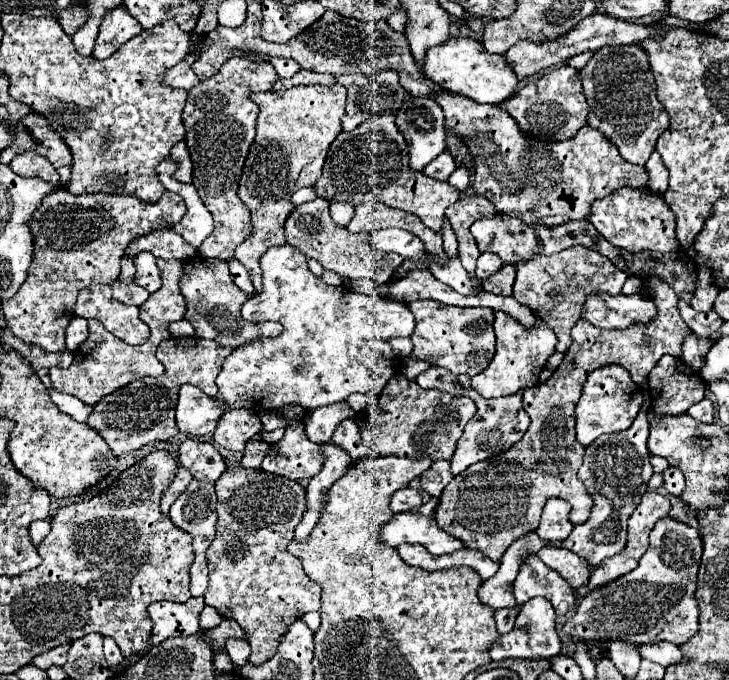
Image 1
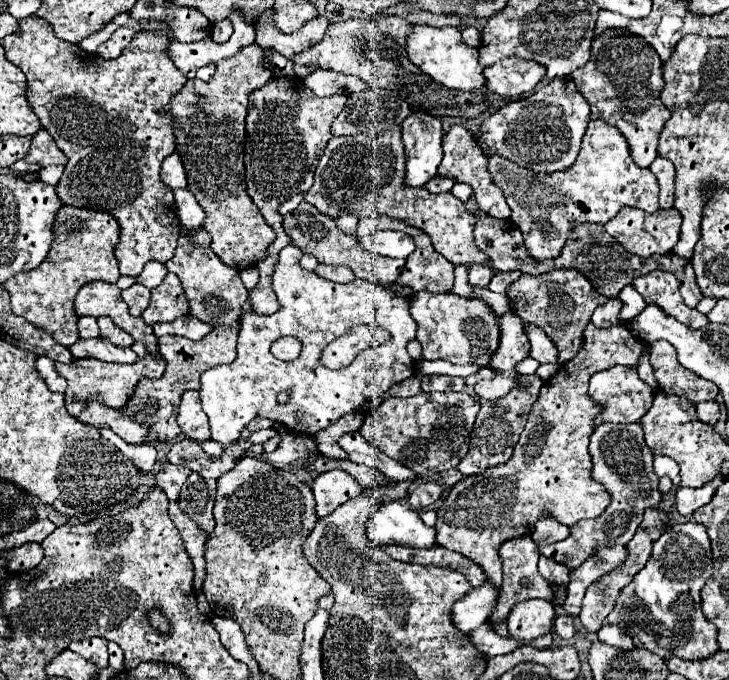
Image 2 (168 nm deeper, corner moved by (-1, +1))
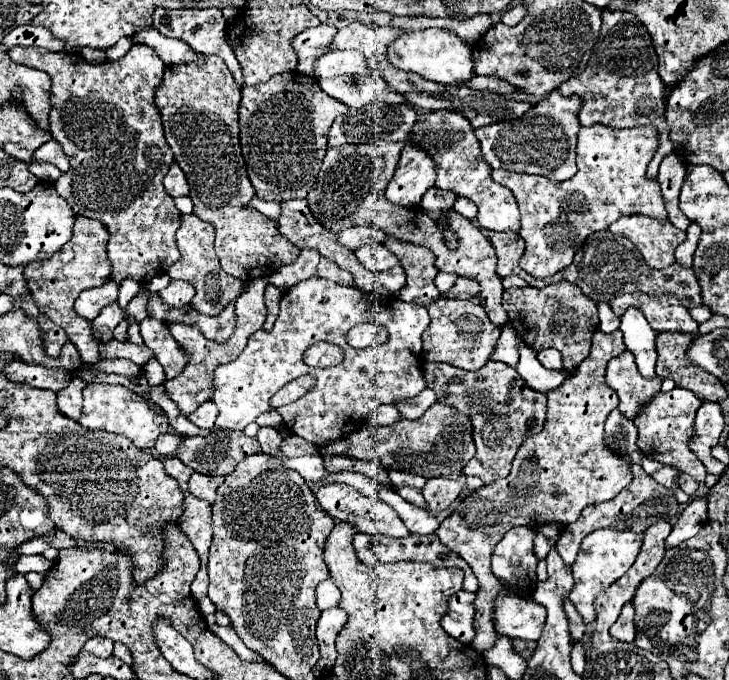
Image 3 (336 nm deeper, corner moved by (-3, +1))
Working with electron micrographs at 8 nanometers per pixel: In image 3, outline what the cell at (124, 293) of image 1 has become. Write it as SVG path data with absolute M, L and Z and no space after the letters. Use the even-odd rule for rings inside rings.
M137 295L135 299L129 301L129 305L127 305L127 315L133 317L135 323L141 323L141 321L147 317L147 311L145 311L147 301L149 301L149 295L141 295L141 299L139 299L139 295Z

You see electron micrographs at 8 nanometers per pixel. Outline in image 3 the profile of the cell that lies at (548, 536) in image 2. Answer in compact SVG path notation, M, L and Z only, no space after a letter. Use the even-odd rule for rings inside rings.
M535 535L535 545L533 545L533 553L537 555L537 559L545 559L547 557L547 553L549 553L549 549L551 549L551 543L543 537L543 535Z

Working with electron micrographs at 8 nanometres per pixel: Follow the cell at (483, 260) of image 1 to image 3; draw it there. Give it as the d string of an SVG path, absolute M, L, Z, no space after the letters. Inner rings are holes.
M459 277L457 283L449 291L445 291L441 295L447 297L447 299L473 299L477 293L479 293L479 283L477 281Z

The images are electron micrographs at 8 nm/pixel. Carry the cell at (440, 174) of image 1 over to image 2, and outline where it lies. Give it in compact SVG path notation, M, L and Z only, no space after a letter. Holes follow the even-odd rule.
M435 175L425 187L431 191L431 193L441 193L441 191L451 191L451 187L455 185L455 179L447 179L443 175Z

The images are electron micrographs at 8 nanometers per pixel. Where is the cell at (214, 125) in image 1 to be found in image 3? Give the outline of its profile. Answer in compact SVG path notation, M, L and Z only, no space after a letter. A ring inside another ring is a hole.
M217 55L205 57L201 61L167 65L163 83L155 91L155 103L161 113L165 139L175 153L177 165L183 169L191 185L189 197L195 207L193 213L201 221L207 221L215 227L215 251L223 271L249 283L255 277L269 277L273 271L277 271L277 267L283 267L285 263L293 263L293 259L297 259L301 251L299 247L289 243L289 239L277 233L277 225L273 225L273 221L269 221L265 215L261 215L249 205L251 197L255 195L255 189L247 177L239 145L239 101L241 91L237 89L227 65Z

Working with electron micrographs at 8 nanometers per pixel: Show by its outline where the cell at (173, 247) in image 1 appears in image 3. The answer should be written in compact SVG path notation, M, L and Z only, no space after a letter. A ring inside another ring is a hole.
M133 45L119 61L105 61L97 67L83 61L79 53L53 53L41 47L13 47L9 49L9 55L17 63L45 71L53 81L49 131L53 133L53 139L61 143L65 155L71 159L69 171L65 171L55 181L55 189L71 205L75 215L97 219L109 231L109 279L117 285L121 285L123 279L147 283L147 279L167 273L167 269L179 259L175 231L179 229L181 213L163 189L163 177L173 163L173 151L165 141L161 115L155 105L155 89L161 85L165 63L147 45Z

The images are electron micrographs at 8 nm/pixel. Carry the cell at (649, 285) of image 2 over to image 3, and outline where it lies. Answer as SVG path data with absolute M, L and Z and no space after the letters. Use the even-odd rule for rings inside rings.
M627 293L615 297L609 305L617 317L621 317L627 307L637 307L649 321L651 329L657 333L663 331L697 333L697 323L675 295L651 297L645 293Z

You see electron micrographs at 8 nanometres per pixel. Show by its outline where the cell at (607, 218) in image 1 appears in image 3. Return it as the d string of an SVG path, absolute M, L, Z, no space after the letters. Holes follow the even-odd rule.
M645 215L621 217L609 227L611 233L627 237L653 269L665 269L675 263L673 251L685 241L685 231L673 227L667 219L657 221Z

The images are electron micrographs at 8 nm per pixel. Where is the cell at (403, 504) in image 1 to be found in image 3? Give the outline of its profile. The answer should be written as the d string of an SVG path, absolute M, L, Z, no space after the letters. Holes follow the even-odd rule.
M435 477L435 479L427 479L425 487L423 487L423 497L427 501L427 507L431 513L439 513L443 509L447 509L463 491L461 483L455 479L447 479L447 477Z

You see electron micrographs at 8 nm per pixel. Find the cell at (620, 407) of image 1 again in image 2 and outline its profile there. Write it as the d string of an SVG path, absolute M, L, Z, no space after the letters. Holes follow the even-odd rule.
M615 365L591 377L589 397L601 405L601 413L595 417L595 423L593 423L593 427L599 427L603 423L637 423L649 411L651 401L653 401L653 391L647 383L639 379L637 369Z

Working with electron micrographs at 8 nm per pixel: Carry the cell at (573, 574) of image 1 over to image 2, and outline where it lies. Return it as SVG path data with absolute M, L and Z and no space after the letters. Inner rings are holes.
M541 557L539 559L539 573L549 581L549 583L563 583L567 585L571 581L571 569L563 563L557 563L555 559Z

